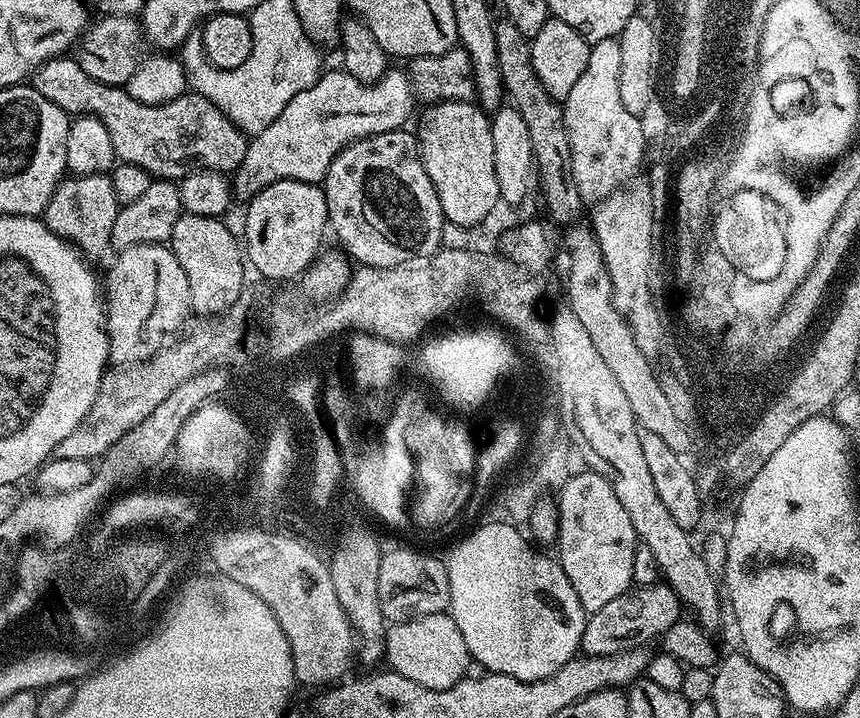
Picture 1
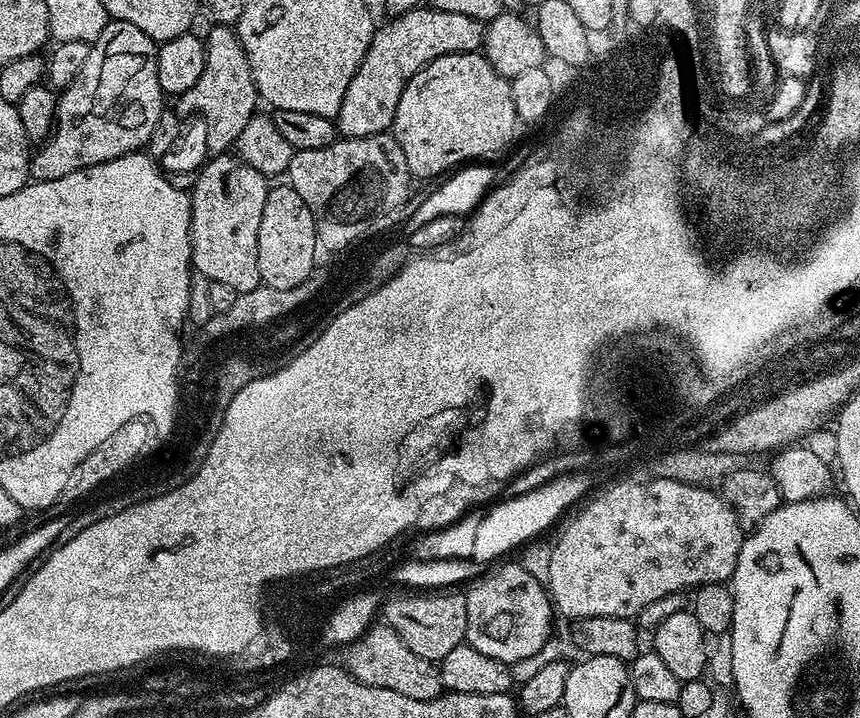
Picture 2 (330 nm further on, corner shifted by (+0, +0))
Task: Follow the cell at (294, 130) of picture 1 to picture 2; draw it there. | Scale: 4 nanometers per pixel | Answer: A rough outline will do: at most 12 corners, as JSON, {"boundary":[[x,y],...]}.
{"boundary":[[421,6],[377,27],[334,120],[387,133],[406,82],[480,52],[485,25]]}

